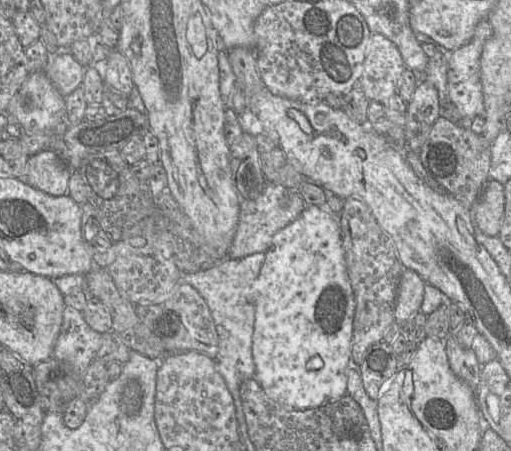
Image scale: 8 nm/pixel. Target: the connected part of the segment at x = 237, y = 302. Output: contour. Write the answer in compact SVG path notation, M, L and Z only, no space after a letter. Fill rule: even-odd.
M263 252L240 259L227 257L211 268L182 274L180 278L180 282L187 283L198 291L211 311L219 336L219 352L215 357L215 363L233 400L240 400L239 387L241 383L255 377L253 333L256 311L256 283L264 261L265 253Z

